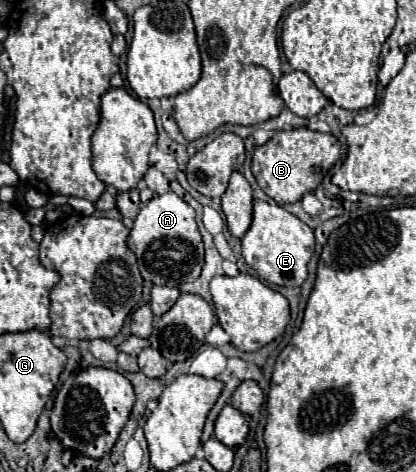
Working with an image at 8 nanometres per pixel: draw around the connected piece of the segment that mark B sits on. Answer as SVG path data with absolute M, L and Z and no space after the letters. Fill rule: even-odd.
M299 127L291 131L277 131L269 143L255 147L251 171L259 187L279 205L295 203L301 201L305 193L315 191L321 185L323 177L335 165L339 155L341 155L341 145L335 135L317 133L307 127Z

